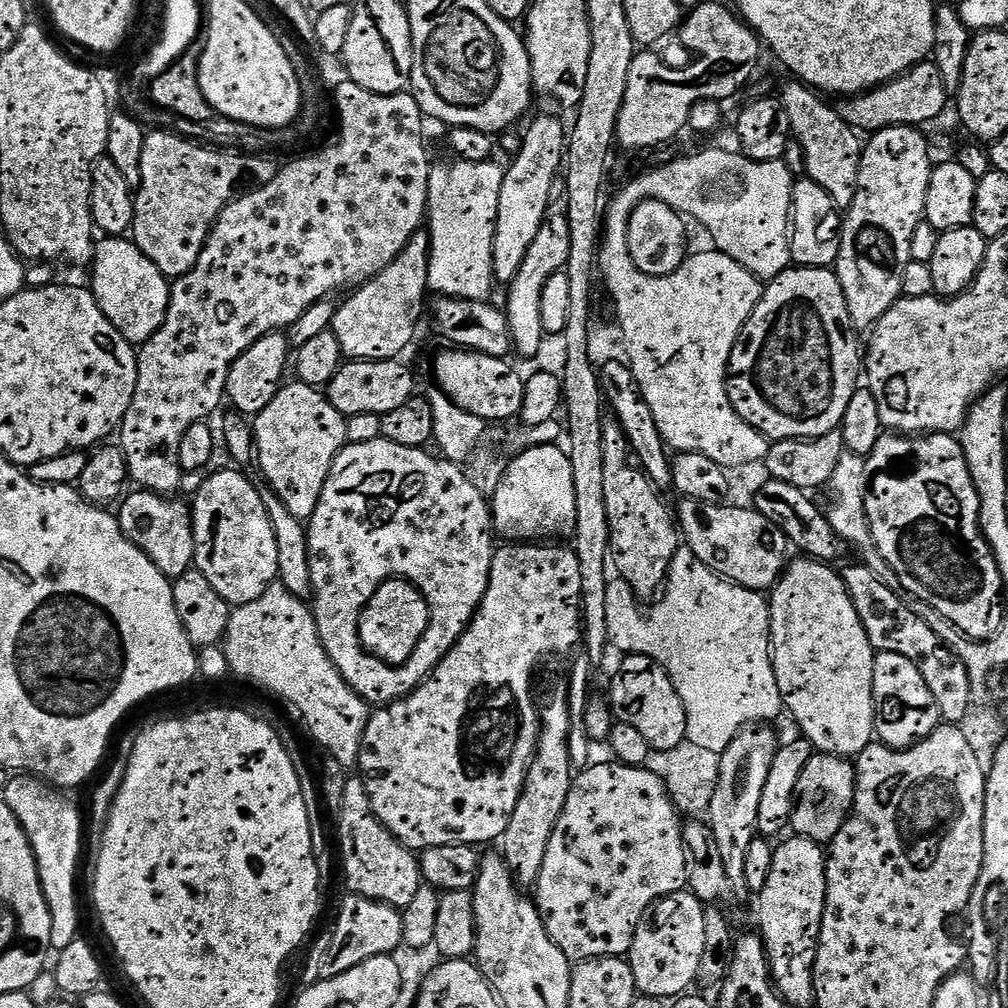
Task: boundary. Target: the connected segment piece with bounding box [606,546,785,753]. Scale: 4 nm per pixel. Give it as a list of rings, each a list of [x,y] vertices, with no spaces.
[[[681,546],[676,551],[676,554],[672,559],[672,566],[668,571],[666,587],[663,589],[662,595],[659,597],[659,600],[660,604],[653,603],[651,606],[648,606],[653,606],[653,608],[648,608],[645,610],[645,612],[643,612],[643,610],[640,609],[640,607],[642,607],[641,601],[637,596],[635,596],[635,594],[633,594],[632,587],[628,585],[625,580],[621,580],[619,578],[609,579],[608,589],[606,590],[606,630],[608,631],[608,639],[610,641],[611,647],[615,649],[615,651],[617,648],[617,650],[620,651],[620,654],[627,654],[630,656],[645,656],[646,658],[650,658],[654,662],[658,662],[663,668],[665,668],[666,671],[668,671],[670,682],[674,682],[674,690],[678,690],[678,698],[682,698],[682,706],[686,710],[686,734],[688,735],[687,740],[703,749],[709,749],[718,753],[722,753],[726,750],[726,746],[730,746],[730,742],[734,742],[736,736],[739,735],[740,732],[744,731],[745,728],[763,724],[765,722],[772,722],[772,719],[774,719],[775,716],[779,714],[779,712],[783,713],[785,711],[784,699],[782,698],[782,694],[778,690],[778,682],[776,681],[776,666],[772,654],[772,616],[768,612],[768,600],[765,599],[765,597],[761,595],[761,593],[756,592],[753,588],[743,588],[742,586],[738,586],[737,584],[732,584],[731,582],[729,582],[729,580],[725,580],[724,577],[718,575],[714,570],[710,570],[710,566],[706,566],[703,562],[701,562],[697,558],[697,556],[694,555],[691,550],[689,550],[687,546]]]

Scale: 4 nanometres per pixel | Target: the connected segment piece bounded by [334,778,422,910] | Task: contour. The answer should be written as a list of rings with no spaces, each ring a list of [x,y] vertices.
[[[359,778],[348,780],[340,792],[340,825],[335,825],[334,832],[340,835],[338,860],[344,863],[344,880],[348,883],[347,891],[353,896],[370,898],[379,904],[388,904],[391,908],[403,910],[410,906],[414,894],[418,894],[422,883],[420,862],[413,852],[382,826],[370,806],[364,781]]]

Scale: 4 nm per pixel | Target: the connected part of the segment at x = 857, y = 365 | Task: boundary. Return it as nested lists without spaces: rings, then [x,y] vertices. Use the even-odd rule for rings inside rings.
[[[791,266],[785,269],[777,277],[767,281],[766,287],[760,293],[758,306],[754,306],[750,318],[740,332],[740,339],[737,340],[734,350],[730,354],[728,381],[726,381],[730,406],[734,406],[736,413],[747,424],[754,426],[754,430],[758,430],[772,442],[777,440],[813,440],[815,436],[837,431],[842,418],[846,414],[846,406],[850,406],[850,398],[854,398],[856,389],[862,380],[862,344],[861,341],[859,344],[856,339],[858,339],[858,333],[856,327],[852,324],[844,291],[832,268],[802,268]]]

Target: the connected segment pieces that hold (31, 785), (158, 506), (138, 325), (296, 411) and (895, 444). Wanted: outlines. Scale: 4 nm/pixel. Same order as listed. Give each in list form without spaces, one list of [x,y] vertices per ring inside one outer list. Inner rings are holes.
[[[16,774],[9,779],[2,799],[14,810],[18,822],[23,826],[24,833],[32,846],[32,853],[36,858],[36,865],[40,874],[40,885],[46,898],[46,906],[50,910],[50,938],[53,949],[59,950],[70,946],[81,935],[80,932],[80,896],[76,893],[76,875],[80,872],[80,847],[86,844],[86,824],[80,821],[80,812],[67,800],[63,791],[53,785],[31,775]]]
[[[132,491],[118,504],[120,529],[126,534],[126,538],[134,542],[134,546],[138,546],[138,550],[142,550],[146,558],[150,558],[150,562],[154,562],[154,566],[162,570],[164,576],[175,578],[189,572],[196,559],[191,507],[185,501],[183,504],[180,500],[172,500],[176,498],[169,498],[158,492]]]
[[[110,236],[95,245],[90,271],[90,291],[117,330],[134,346],[145,344],[164,325],[170,291],[169,277],[164,276],[131,239]]]
[[[288,382],[281,387],[280,393],[254,417],[256,433],[256,460],[260,464],[260,472],[268,479],[267,487],[278,498],[282,498],[282,506],[294,514],[294,518],[305,522],[311,520],[318,506],[318,498],[322,498],[322,490],[326,486],[326,478],[334,466],[334,458],[348,443],[348,422],[346,417],[328,401],[327,395],[319,388],[311,388],[299,382]]]
[[[946,432],[882,434],[878,438],[878,446],[874,446],[874,450],[866,458],[865,470],[868,478],[865,490],[865,512],[868,515],[872,541],[876,544],[878,551],[881,552],[884,561],[898,574],[898,578],[904,587],[904,592],[909,597],[934,606],[934,610],[938,610],[938,614],[942,614],[942,618],[949,620],[965,637],[971,640],[988,640],[1006,619],[1006,612],[1004,612],[1006,586],[1000,577],[998,562],[994,558],[992,548],[988,545],[988,539],[980,531],[980,499],[978,498],[978,490],[974,486],[974,478],[970,478],[970,466],[966,462],[966,454],[962,450],[959,439],[955,435]]]

